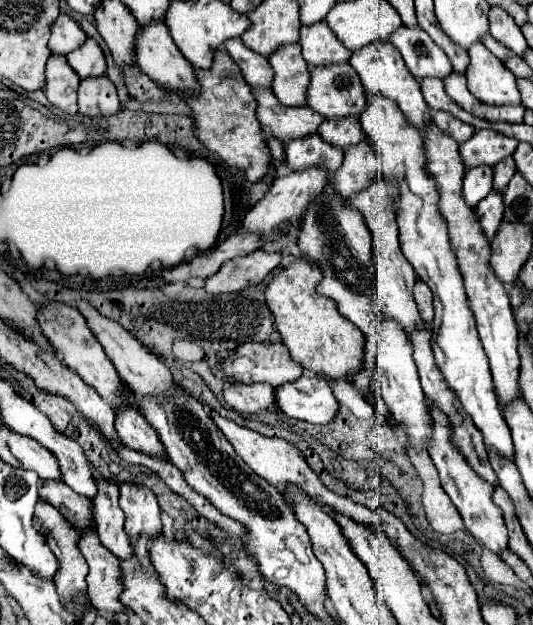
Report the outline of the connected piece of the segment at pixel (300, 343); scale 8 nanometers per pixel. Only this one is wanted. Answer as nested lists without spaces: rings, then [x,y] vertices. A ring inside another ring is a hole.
[[[298,258],[294,264],[284,268],[280,276],[270,280],[266,288],[266,304],[276,320],[282,342],[288,346],[296,362],[326,380],[350,382],[364,364],[364,336],[348,318],[340,316],[334,300],[316,292],[320,278],[320,268],[314,268],[304,258]]]

